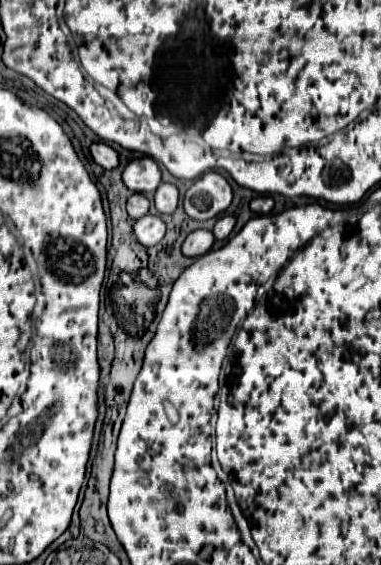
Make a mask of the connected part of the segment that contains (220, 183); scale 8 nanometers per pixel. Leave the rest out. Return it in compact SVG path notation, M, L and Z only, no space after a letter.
M210 171L194 181L184 195L184 211L196 221L206 221L228 209L232 203L230 183L216 171Z

